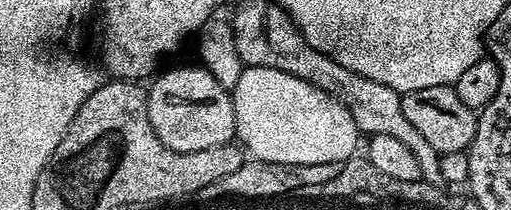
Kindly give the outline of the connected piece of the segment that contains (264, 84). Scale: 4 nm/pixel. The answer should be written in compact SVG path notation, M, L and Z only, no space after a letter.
M243 67L240 72L231 91L235 110L235 134L251 159L281 165L342 165L356 154L355 146L359 139L361 143L360 129L353 121L349 109L345 109L341 101L325 93L325 89L317 89L317 85L301 81L301 77L293 77L293 73L281 73L281 69Z

